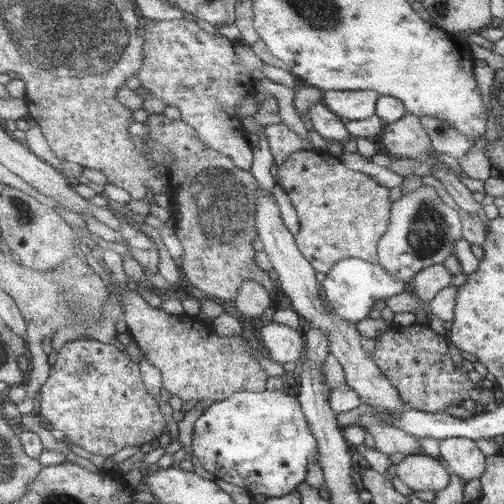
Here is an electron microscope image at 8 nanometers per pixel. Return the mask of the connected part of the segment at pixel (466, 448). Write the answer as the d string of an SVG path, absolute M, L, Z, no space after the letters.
M446 438L440 441L440 455L452 473L465 482L477 480L487 470L486 454L470 438Z

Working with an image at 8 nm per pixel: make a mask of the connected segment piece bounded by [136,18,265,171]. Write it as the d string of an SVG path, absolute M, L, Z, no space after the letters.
M187 19L164 20L145 22L142 27L145 37L144 66L136 74L140 85L149 90L151 96L165 101L167 106L177 107L181 113L181 119L195 127L200 138L212 150L222 152L235 161L237 166L251 170L254 155L251 146L247 144L247 131L241 124L240 104L247 103L248 98L253 97L258 83L253 79L253 72L264 68L263 62L242 40L228 40L225 36L215 36L195 21Z

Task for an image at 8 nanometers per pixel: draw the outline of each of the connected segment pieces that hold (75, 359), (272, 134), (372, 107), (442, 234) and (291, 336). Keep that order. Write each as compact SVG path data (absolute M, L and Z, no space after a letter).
M81 337L63 345L57 352L50 377L39 395L39 414L47 426L53 430L61 430L71 443L94 455L109 457L127 446L143 446L159 438L167 426L159 401L149 393L146 382L143 381L140 364L134 362L126 351L99 339Z
M284 123L267 126L264 130L278 170L281 170L281 165L289 160L291 154L310 148L310 142L306 142L303 137Z
M331 90L324 91L323 103L345 121L363 121L376 116L379 98L374 90Z
M419 187L409 191L393 203L391 226L378 246L380 262L393 277L410 284L421 270L446 261L463 238L463 222L455 208L447 206L445 200L433 187Z
M270 322L261 328L260 338L270 358L280 364L295 362L303 357L303 351L306 351L305 342L299 330L285 324Z

